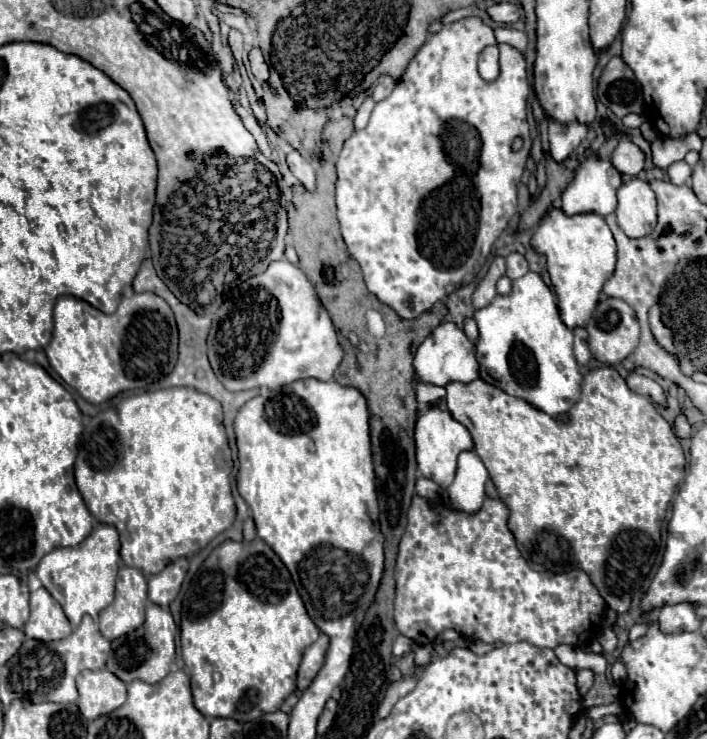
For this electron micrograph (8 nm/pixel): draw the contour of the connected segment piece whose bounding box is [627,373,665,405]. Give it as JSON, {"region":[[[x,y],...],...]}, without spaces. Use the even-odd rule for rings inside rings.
{"region":[[[629,373],[627,387],[631,391],[635,391],[635,393],[649,395],[649,397],[657,397],[657,403],[661,403],[661,405],[665,403],[665,391],[659,387],[659,383],[655,383],[649,377],[643,377],[643,375],[637,375],[637,373]]]}

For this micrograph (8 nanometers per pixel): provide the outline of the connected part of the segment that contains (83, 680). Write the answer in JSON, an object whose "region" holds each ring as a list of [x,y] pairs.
{"region":[[[107,669],[85,671],[77,677],[77,707],[85,719],[93,721],[101,715],[109,715],[121,707],[127,699],[127,687]]]}

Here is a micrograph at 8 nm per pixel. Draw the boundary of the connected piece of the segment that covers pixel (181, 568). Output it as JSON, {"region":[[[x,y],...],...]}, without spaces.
{"region":[[[181,557],[171,565],[167,565],[161,573],[153,575],[149,579],[149,599],[163,609],[169,607],[169,603],[177,597],[181,589],[185,573],[187,573],[187,559]]]}

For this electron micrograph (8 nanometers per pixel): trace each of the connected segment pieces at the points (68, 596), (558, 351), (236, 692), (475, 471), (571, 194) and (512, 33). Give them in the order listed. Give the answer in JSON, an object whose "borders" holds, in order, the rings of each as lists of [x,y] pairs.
{"borders":[[[[97,525],[93,533],[77,547],[61,547],[47,553],[35,569],[41,585],[63,607],[69,623],[77,627],[83,615],[97,619],[99,611],[113,601],[115,579],[119,571],[119,535],[111,525]]],[[[529,271],[525,277],[513,281],[513,291],[509,295],[497,295],[491,305],[475,311],[475,321],[479,325],[479,341],[475,347],[481,373],[497,381],[499,389],[503,389],[507,395],[529,401],[549,415],[565,413],[575,405],[575,401],[579,399],[579,385],[583,377],[573,355],[573,331],[563,325],[557,311],[555,295],[537,273]]],[[[259,537],[241,543],[221,543],[191,579],[181,611],[181,651],[185,647],[183,661],[191,675],[195,707],[205,717],[229,717],[241,723],[279,711],[285,697],[295,691],[295,677],[303,649],[317,641],[321,633],[307,615],[287,567],[267,543]]],[[[463,451],[457,459],[457,473],[453,485],[447,489],[447,505],[473,513],[485,499],[485,483],[489,479],[487,467],[475,451]]],[[[589,157],[577,167],[575,179],[561,195],[561,211],[569,217],[579,213],[597,213],[605,217],[617,207],[619,187],[619,171],[609,161]]],[[[495,29],[495,37],[497,37],[497,43],[507,43],[511,47],[515,47],[517,51],[525,51],[527,47],[527,35],[517,31],[517,29]]]]}

